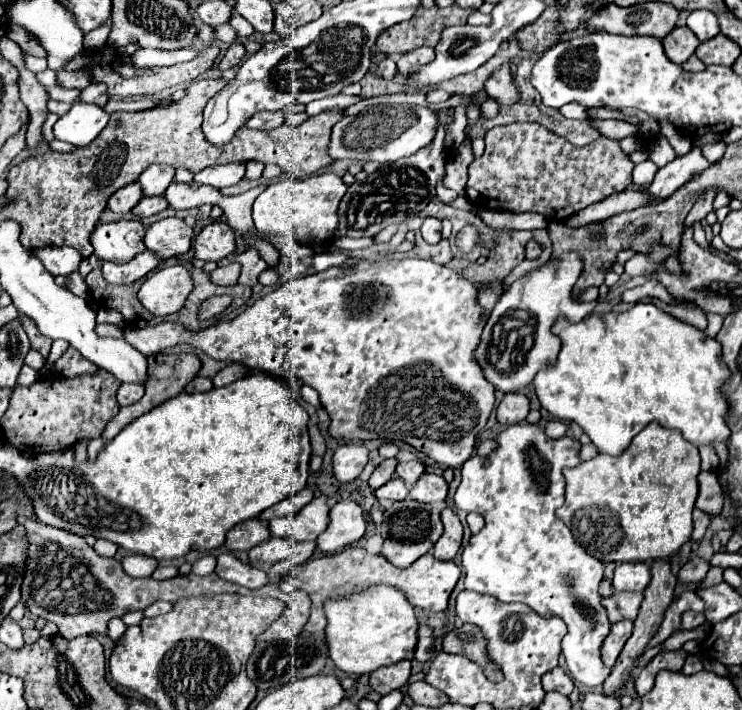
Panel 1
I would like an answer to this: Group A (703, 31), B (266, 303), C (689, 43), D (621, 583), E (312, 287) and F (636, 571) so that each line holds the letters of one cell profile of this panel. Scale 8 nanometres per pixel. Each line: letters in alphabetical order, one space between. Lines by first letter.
A
B E
C
D F

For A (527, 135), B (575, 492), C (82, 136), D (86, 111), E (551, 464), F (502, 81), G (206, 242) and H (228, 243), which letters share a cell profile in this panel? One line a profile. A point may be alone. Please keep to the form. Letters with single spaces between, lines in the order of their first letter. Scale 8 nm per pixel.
A
B
C D
E
F
G H

